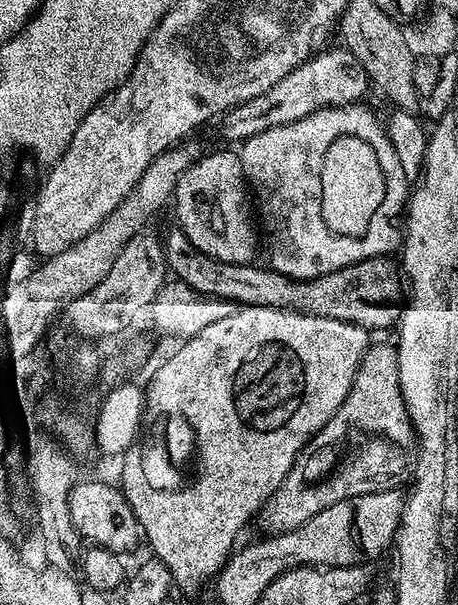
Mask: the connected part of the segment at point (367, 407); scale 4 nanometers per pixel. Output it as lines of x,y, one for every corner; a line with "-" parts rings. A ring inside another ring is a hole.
383,343
368,346
341,409
303,446
285,481
263,504
258,522
263,522
267,533
292,531
321,513
321,509
337,505
337,501
388,490
391,479
397,478
406,467
408,470
403,451
410,447
412,450
416,443
415,428
407,416
399,388
395,347

